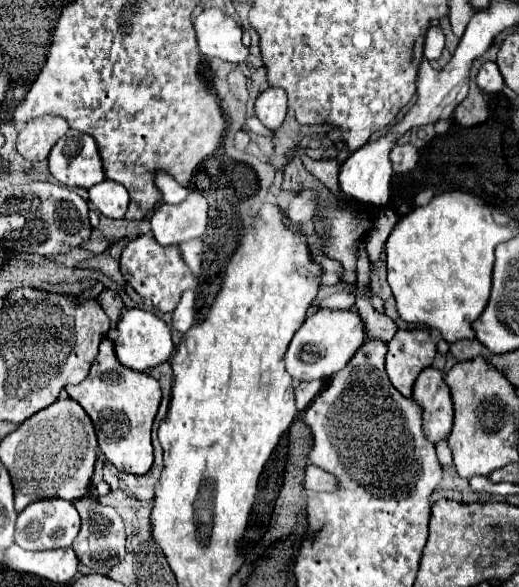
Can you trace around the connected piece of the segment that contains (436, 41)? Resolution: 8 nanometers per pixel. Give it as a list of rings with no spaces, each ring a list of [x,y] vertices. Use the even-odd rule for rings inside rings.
[[[431,27],[429,33],[427,33],[427,39],[425,39],[425,57],[429,61],[439,59],[441,51],[443,51],[443,43],[445,43],[443,31],[439,27]]]

